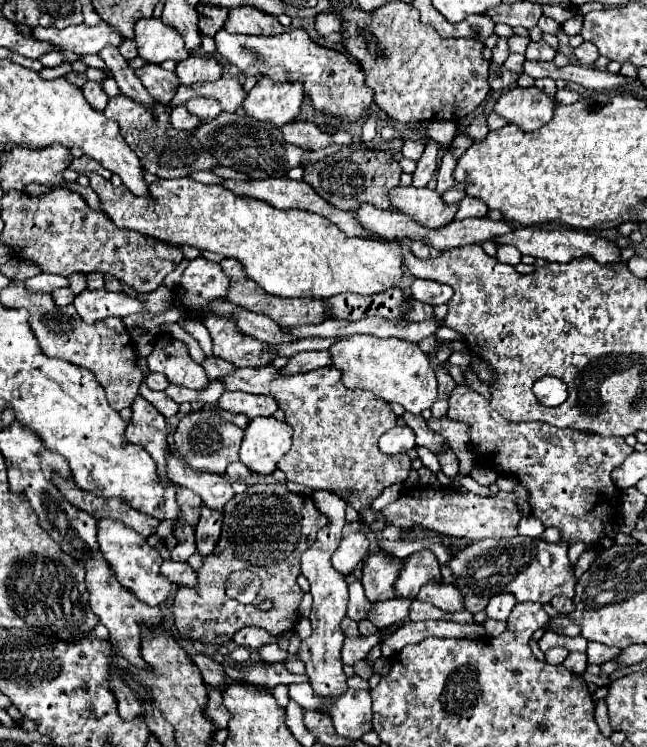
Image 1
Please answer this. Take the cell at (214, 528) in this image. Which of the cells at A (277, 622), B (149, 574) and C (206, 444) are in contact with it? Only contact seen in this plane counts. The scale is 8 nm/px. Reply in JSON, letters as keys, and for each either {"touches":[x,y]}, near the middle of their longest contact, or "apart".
{"A":{"touches":[219,537]},"B":"apart","C":"apart"}

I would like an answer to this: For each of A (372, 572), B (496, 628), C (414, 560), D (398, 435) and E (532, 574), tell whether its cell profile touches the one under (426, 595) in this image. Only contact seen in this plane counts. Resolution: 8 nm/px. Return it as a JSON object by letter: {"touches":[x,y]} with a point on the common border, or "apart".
{"A":"apart","B":"apart","C":{"touches":[427,584]},"D":"apart","E":{"touches":[458,590]}}

